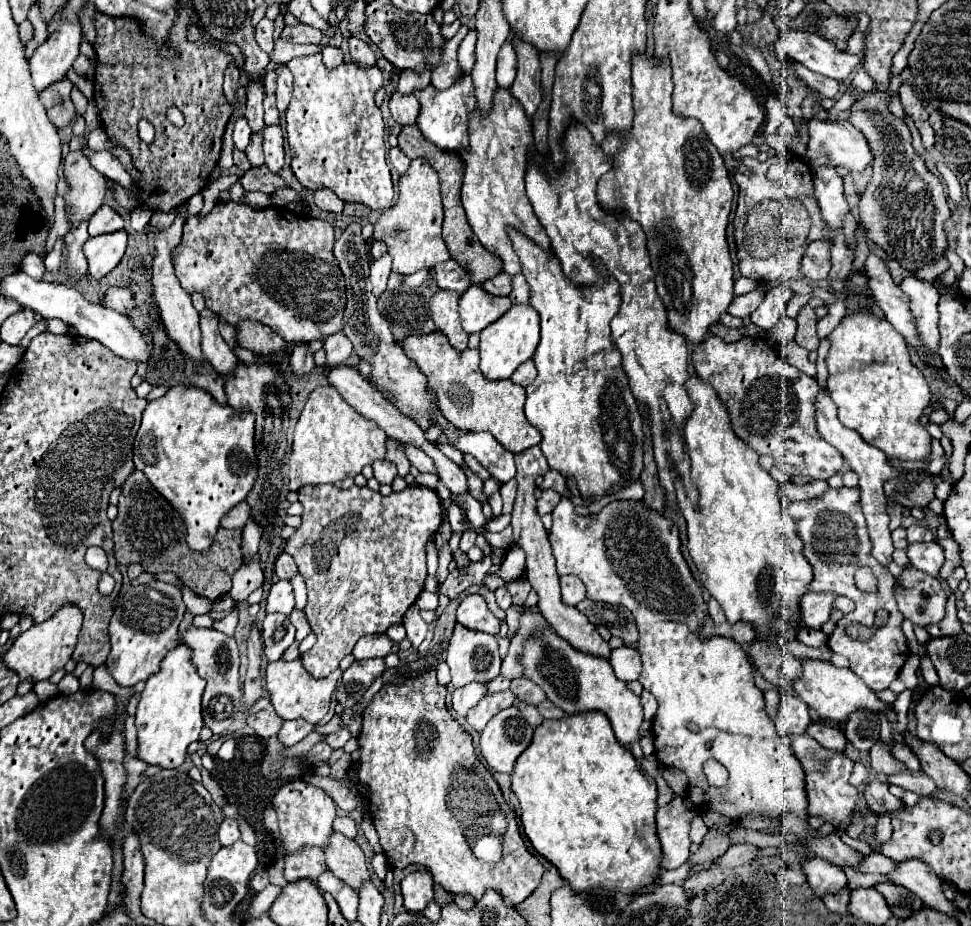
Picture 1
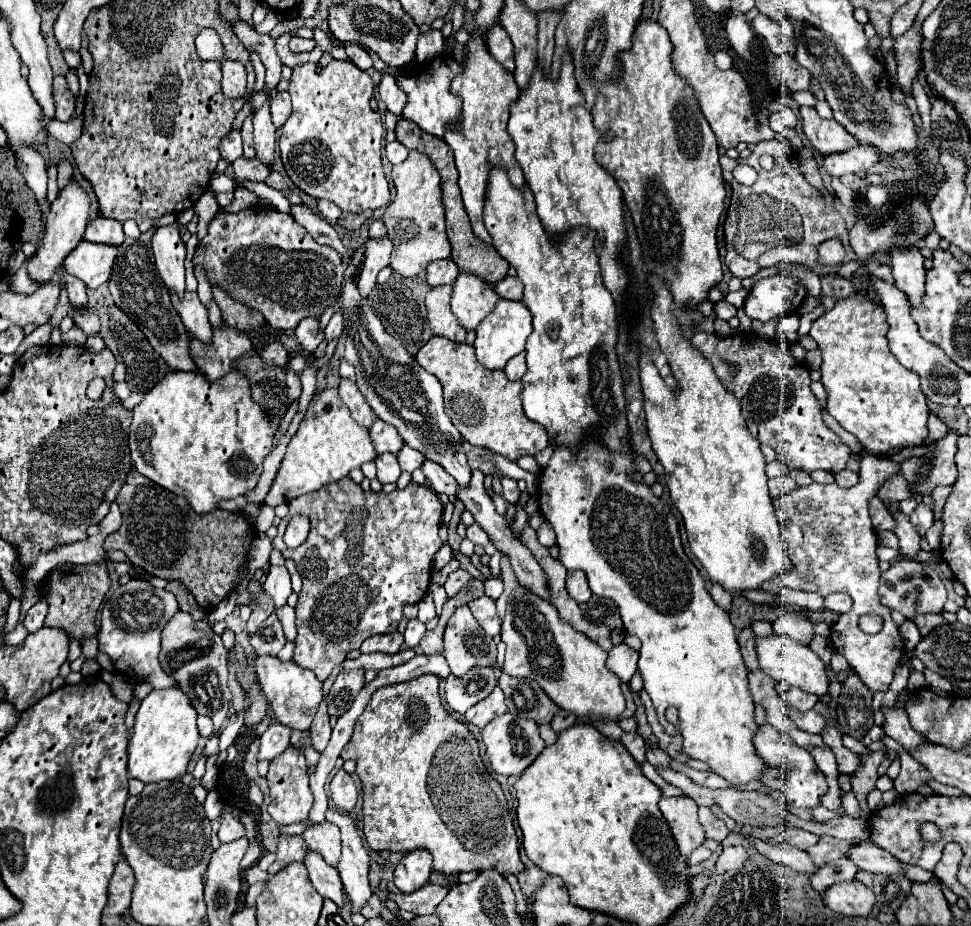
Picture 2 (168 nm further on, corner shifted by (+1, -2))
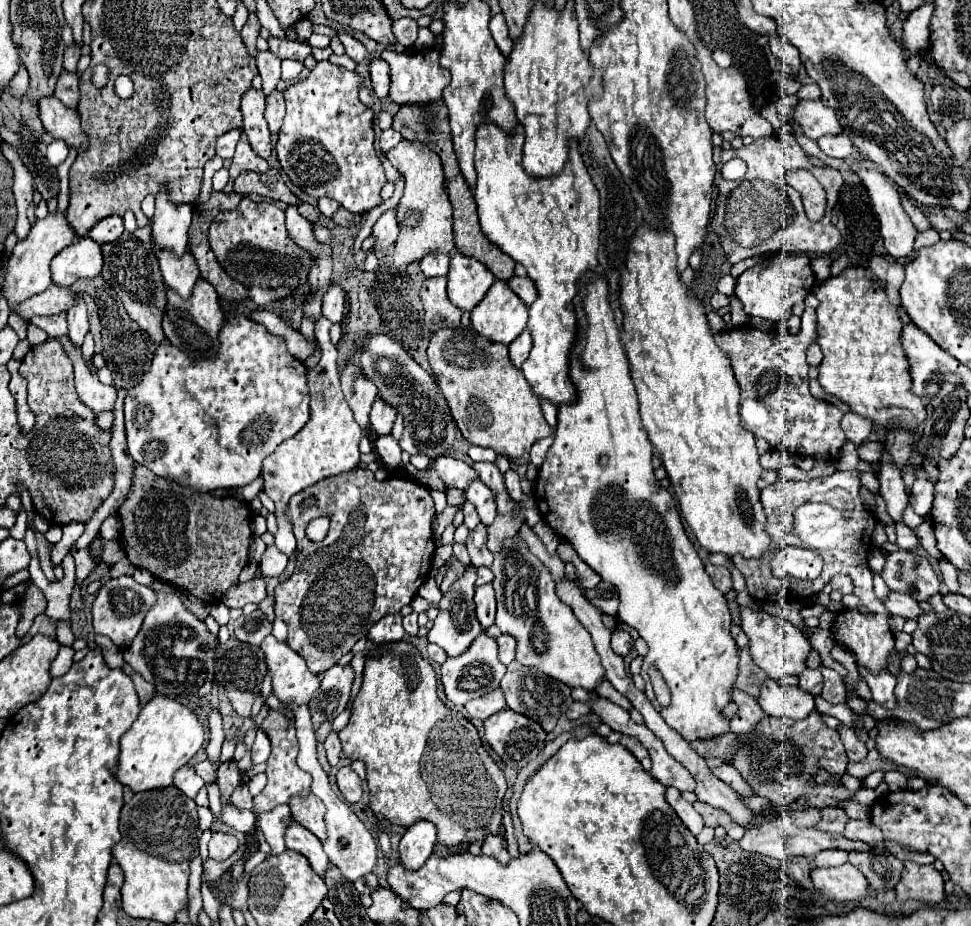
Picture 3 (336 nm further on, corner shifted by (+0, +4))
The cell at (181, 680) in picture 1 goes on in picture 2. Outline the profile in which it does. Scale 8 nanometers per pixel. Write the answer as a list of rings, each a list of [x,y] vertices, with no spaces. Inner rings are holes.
[[[179,684],[153,690],[141,702],[141,708],[135,716],[133,734],[129,738],[129,776],[141,782],[161,782],[161,780],[175,780],[187,772],[189,760],[195,752],[199,742],[197,732],[197,712],[191,706],[187,694],[179,688]]]

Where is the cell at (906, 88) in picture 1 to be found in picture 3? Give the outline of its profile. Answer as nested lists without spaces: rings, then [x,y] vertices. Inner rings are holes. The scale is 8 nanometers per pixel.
[[[922,4],[914,12],[910,12],[908,20],[904,22],[904,46],[908,48],[910,54],[924,54],[930,38],[930,18],[934,14],[934,4]]]

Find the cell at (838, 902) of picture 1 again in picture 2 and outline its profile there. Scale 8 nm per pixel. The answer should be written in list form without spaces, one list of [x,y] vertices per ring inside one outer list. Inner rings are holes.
[[[841,858],[837,862],[829,862],[829,864],[821,866],[817,874],[813,874],[813,878],[811,878],[813,890],[817,894],[823,894],[827,888],[831,888],[831,884],[845,882],[845,880],[855,880],[857,870],[859,868],[847,858]]]

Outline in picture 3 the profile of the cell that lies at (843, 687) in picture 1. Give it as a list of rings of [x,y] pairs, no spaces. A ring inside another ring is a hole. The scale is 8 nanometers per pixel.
[[[748,606],[740,608],[742,630],[748,636],[748,650],[756,666],[760,666],[770,678],[780,680],[786,674],[800,674],[806,668],[806,656],[810,652],[810,642],[800,628],[796,628],[786,618],[768,614],[764,610],[752,610]]]

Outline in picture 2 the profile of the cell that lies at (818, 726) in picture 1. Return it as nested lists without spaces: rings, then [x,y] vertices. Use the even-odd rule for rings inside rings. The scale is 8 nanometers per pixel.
[[[789,710],[787,712],[787,716],[791,718],[791,722],[799,728],[799,730],[803,730],[803,732],[809,732],[809,734],[821,734],[823,732],[823,728],[827,726],[827,722],[825,722],[825,718],[823,716],[819,716],[817,712],[793,712],[793,710]]]

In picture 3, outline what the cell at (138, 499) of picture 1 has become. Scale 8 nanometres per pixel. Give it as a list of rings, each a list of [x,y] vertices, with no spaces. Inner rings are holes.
[[[136,464],[132,488],[118,516],[122,520],[120,542],[126,558],[136,568],[148,570],[158,580],[174,584],[206,604],[218,604],[224,592],[238,582],[242,566],[248,564],[252,512],[232,496],[214,498],[200,494]]]

